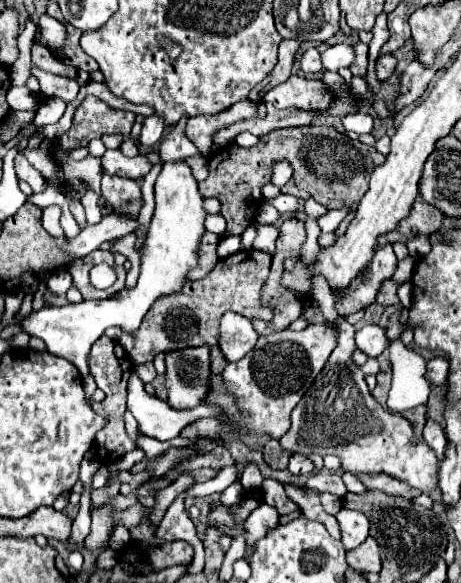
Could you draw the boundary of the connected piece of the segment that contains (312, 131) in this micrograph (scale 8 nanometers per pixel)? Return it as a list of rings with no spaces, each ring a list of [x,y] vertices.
[[[304,125],[292,129],[274,129],[262,135],[258,145],[250,149],[238,147],[236,143],[228,145],[226,149],[218,149],[208,159],[210,175],[206,181],[198,183],[198,189],[204,197],[216,197],[222,205],[220,213],[226,219],[226,233],[220,235],[220,239],[242,235],[252,223],[258,207],[262,205],[260,187],[270,183],[270,165],[276,159],[288,159],[290,163],[296,163],[296,185],[308,191],[310,197],[328,209],[348,207],[356,211],[362,195],[368,189],[370,173],[374,169],[372,163],[360,163],[360,141],[350,139],[332,127]]]

